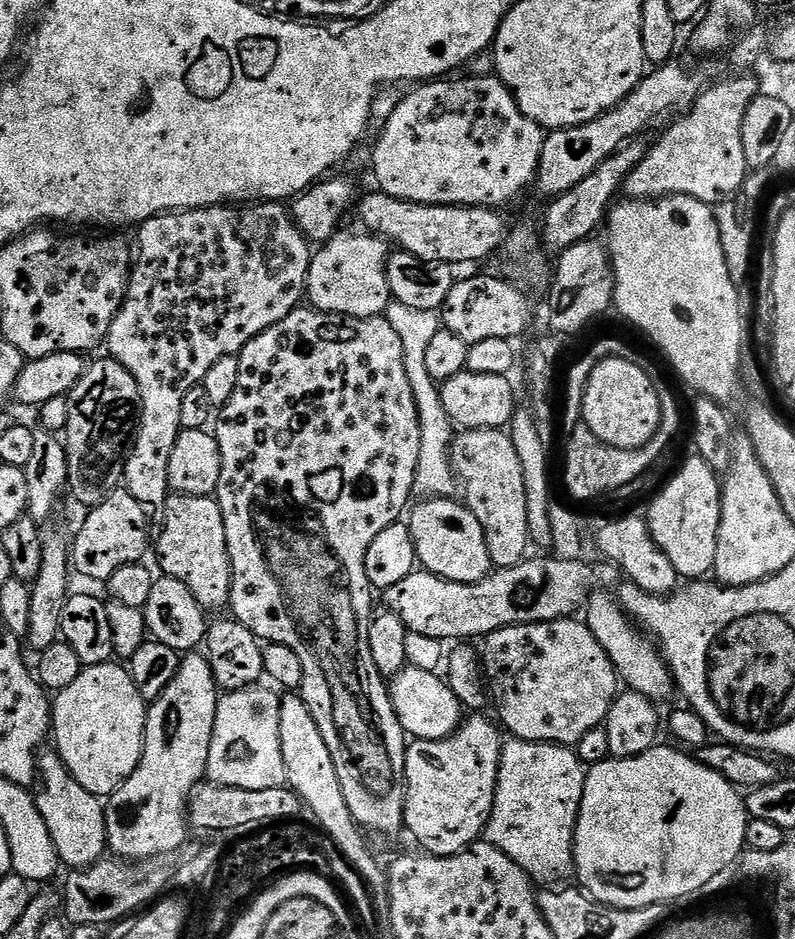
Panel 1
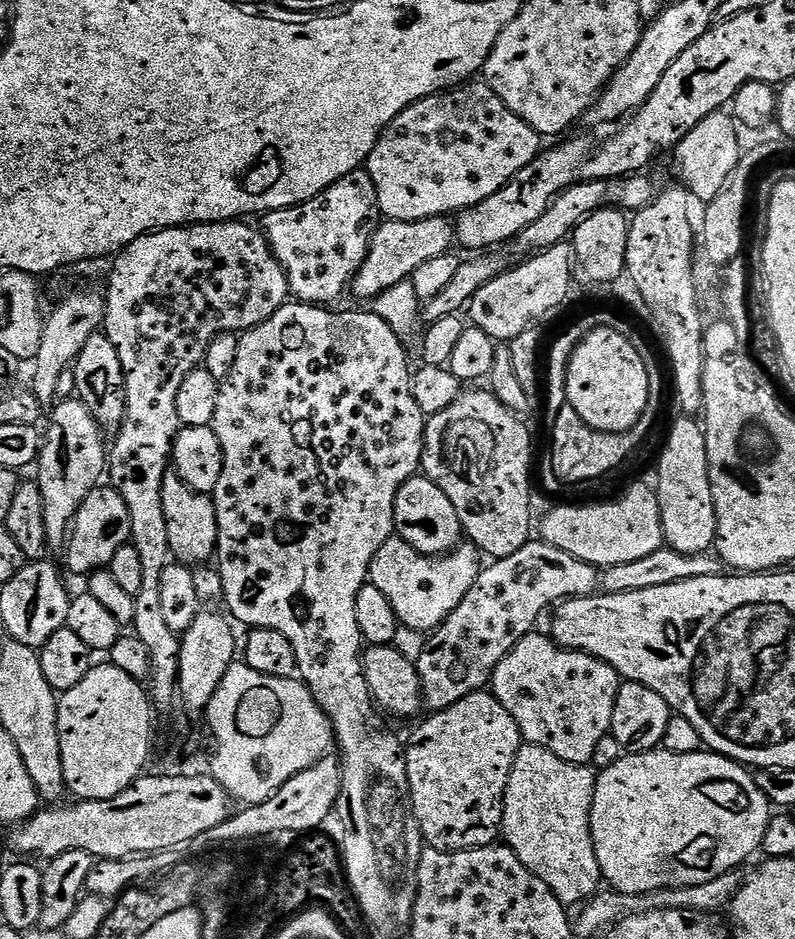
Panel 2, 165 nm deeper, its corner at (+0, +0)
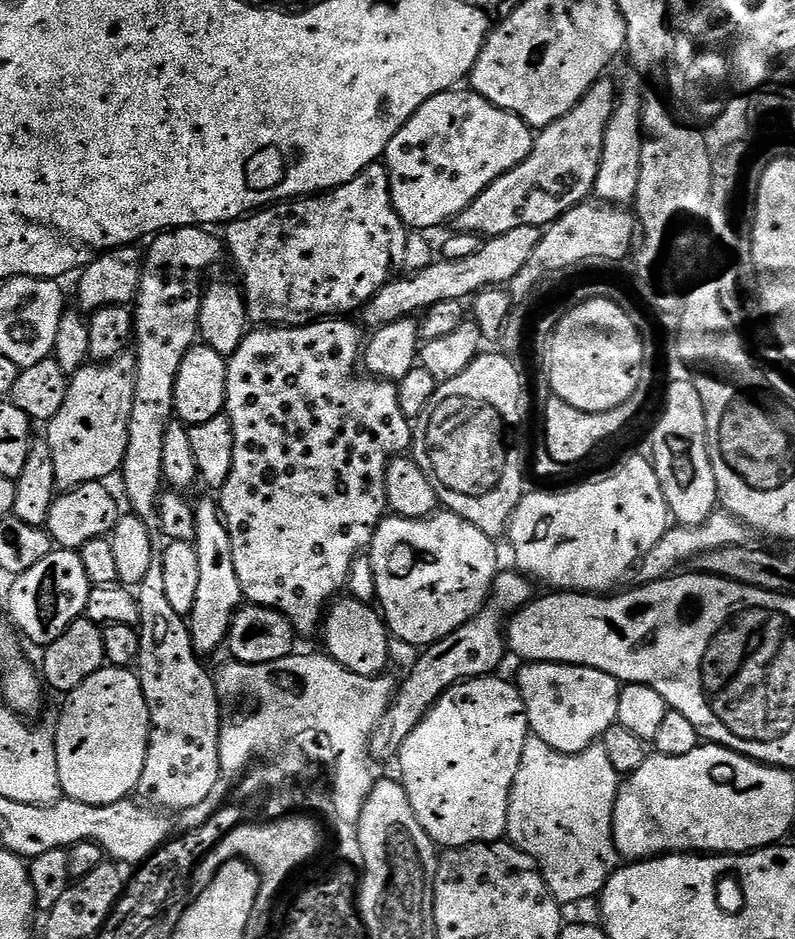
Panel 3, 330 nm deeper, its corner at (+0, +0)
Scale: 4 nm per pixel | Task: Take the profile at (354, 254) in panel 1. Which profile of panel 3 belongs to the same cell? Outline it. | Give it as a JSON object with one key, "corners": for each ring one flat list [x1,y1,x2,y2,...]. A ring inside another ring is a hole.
{"corners":[[611,79,597,80,592,89,566,115,543,128,533,139,530,154,521,164,486,186,486,190,482,190,482,194,478,194,478,198,474,198,470,206,466,206,466,210,455,216,455,231,487,238,506,234,506,230,515,230,517,226,534,226,543,230,562,214,585,203,593,195,596,186,598,162,602,158,602,142,616,105,616,93,615,83]]}

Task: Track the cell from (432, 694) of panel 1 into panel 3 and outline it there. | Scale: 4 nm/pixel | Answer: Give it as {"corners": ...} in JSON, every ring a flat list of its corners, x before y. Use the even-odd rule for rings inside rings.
{"corners":[[351,598,337,599,327,609,322,621,323,632,324,644,328,647,325,648,327,655,338,661,346,670,363,676,378,676,385,671,384,667,390,659,390,633,383,615,372,604,363,604,361,600]]}

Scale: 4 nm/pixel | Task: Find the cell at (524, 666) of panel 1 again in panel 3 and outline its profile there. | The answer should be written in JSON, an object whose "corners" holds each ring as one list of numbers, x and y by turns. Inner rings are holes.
{"corners":[[581,664,523,665,514,683,526,706,531,735,542,738,546,746,562,754,578,754,603,737,606,729,616,723,620,681,602,670]]}

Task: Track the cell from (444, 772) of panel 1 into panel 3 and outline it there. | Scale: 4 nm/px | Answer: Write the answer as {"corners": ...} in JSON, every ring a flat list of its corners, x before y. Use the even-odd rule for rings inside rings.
{"corners":[[493,674,479,676,477,680,461,680,446,690,422,722,410,730,400,747,398,779,406,790,406,798,410,798,418,826,422,826,432,843,441,849,494,844,505,839,510,790,514,786,514,774,518,774,518,762,522,762,522,746,526,746,530,729,519,688,511,679,503,680,502,677]]}

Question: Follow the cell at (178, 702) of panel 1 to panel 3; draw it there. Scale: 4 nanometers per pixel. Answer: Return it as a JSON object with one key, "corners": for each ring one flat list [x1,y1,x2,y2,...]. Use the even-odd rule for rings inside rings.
{"corners":[[215,499,196,500,196,538,194,547,198,554,198,585,191,614,186,617,191,642,199,655,222,648,228,638,229,626,236,609,241,607,243,596,238,574,234,571,234,554,230,550,230,534]]}

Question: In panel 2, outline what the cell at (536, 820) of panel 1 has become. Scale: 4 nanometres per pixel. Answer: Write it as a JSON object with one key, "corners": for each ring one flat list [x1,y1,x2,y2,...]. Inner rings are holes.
{"corners":[[524,742,504,791,503,843,566,906,583,905,602,884,590,826,596,777,591,767,571,764,542,746]]}

